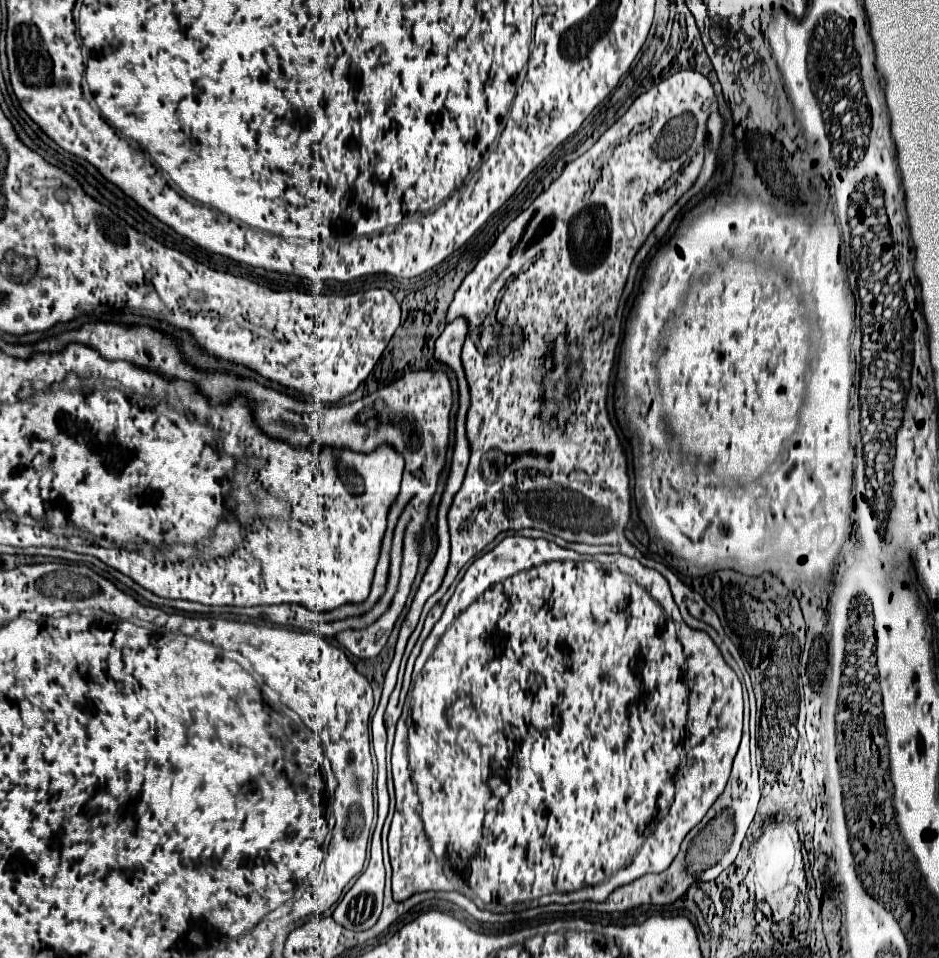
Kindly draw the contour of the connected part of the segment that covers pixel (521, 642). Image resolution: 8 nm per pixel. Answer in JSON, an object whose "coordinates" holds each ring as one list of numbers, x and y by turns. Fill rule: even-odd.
{"coordinates":[[513,535,501,541,492,551,480,556,467,569,465,577,457,585,455,595,447,605,457,605,457,619,449,629,445,629,445,635,437,641,437,647,433,645,427,655,423,655,425,642,423,643,406,696,408,702,409,695,419,696,414,698,415,701,407,713,411,715,409,761,405,719,397,723,393,743,391,771,395,785,395,813,388,834,388,851,393,865,393,899,405,901,407,897,421,891,473,891,475,904,480,909,501,913,505,911,505,907,510,911,518,905,522,911,528,907,551,903,566,905,579,901,605,901,605,897,613,889,631,883,647,873,665,871,679,853,679,845,685,835,705,817,709,807,723,793,743,729,741,681,737,679,735,671,725,663,713,639,707,633,689,629,683,623,679,608,669,593,665,577,661,577,654,569,643,567,635,558,621,553,579,555,571,549,561,549,559,545,545,539,527,539,521,535],[523,571,531,571,531,579,511,579,513,575],[524,902,529,902,529,906,524,907]]}

